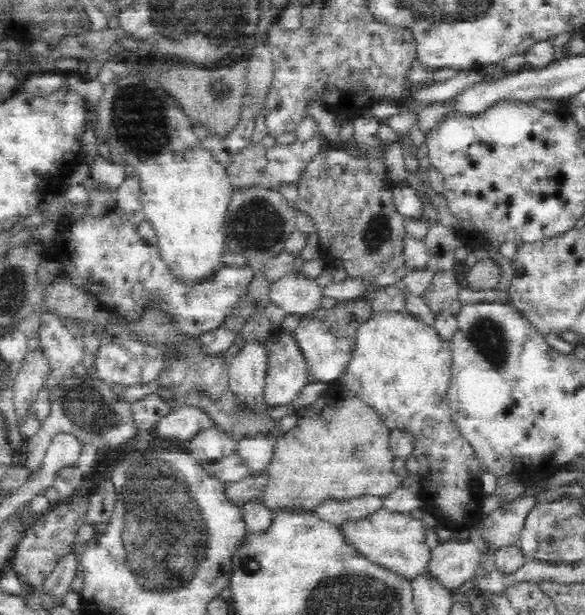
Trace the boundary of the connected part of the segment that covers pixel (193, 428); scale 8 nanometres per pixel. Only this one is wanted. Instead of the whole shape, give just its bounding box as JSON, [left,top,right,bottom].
[157,404,215,443]

